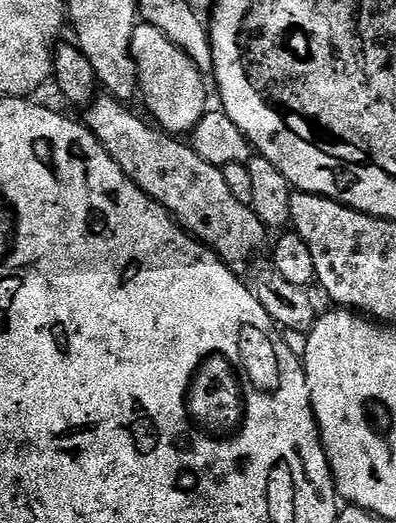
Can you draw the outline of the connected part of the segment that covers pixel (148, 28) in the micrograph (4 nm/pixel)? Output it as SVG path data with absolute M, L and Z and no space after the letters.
M140 21L137 22L132 38L132 56L136 58L136 74L140 76L139 94L144 95L144 103L151 118L165 132L173 136L183 136L196 130L196 126L204 112L209 110L208 87L205 76L190 61L184 48L179 47L162 33L162 29L154 29L154 25Z

